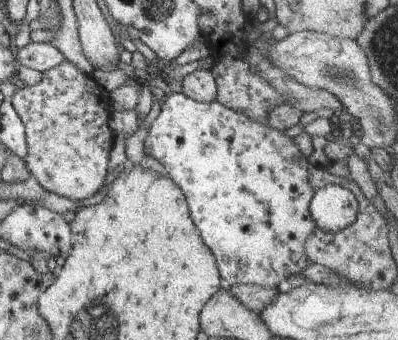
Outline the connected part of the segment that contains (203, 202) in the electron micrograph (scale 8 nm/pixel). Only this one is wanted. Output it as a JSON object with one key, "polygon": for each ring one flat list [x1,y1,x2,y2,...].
{"polygon":[[173,93,171,96,162,102,161,111,159,116,153,121,148,128,148,136,144,141,144,148,146,154,151,158,155,158,161,163,161,166,167,170,170,179,175,181,175,184,183,191,187,204,190,210,190,215,198,232,204,243,212,250,220,278,225,285,259,285,260,287,269,287,270,289,278,288,283,280,287,280,289,276,297,275,304,272,304,270,311,264,312,260,306,255,304,246,307,238,311,237,318,229,318,226,313,222,310,213,310,202,315,194,315,188,310,183,310,167,307,158,302,156,299,147,283,131,279,131,268,125,267,122,262,123,254,121,251,117,247,116,245,112,239,112,222,104,216,100,210,103,202,103,194,101,188,96,181,93]]}

